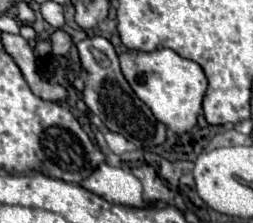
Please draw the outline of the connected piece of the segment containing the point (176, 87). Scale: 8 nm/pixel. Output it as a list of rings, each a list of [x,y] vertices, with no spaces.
[[[164,48],[154,52],[124,52],[120,54],[120,68],[136,96],[146,106],[150,106],[152,114],[168,130],[182,136],[196,126],[198,114],[202,112],[202,98],[208,86],[204,70],[196,62],[178,56],[174,50]]]

